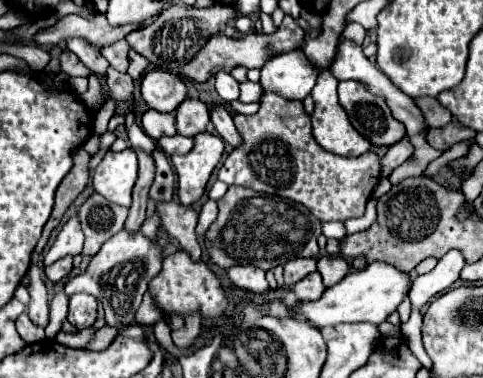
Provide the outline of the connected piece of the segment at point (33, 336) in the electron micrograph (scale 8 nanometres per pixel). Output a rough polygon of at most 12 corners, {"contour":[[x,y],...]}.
{"contour":[[26,312],[16,330],[26,344],[44,340],[44,328],[32,324]]}

